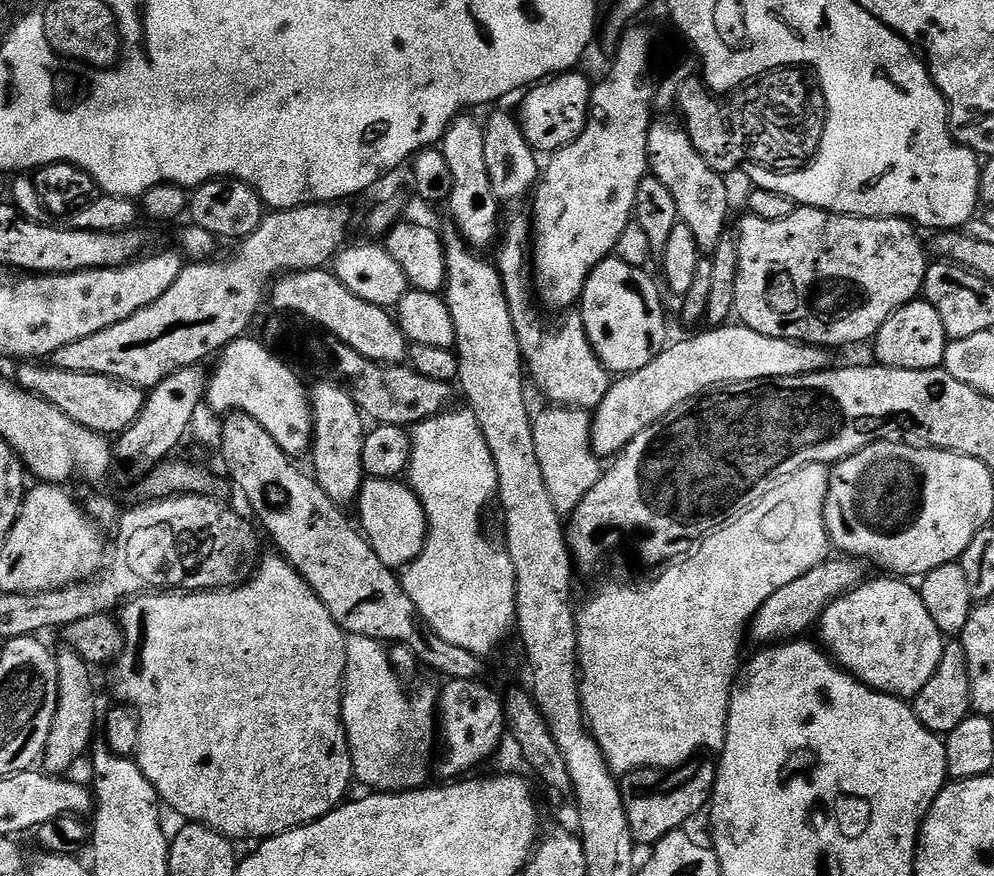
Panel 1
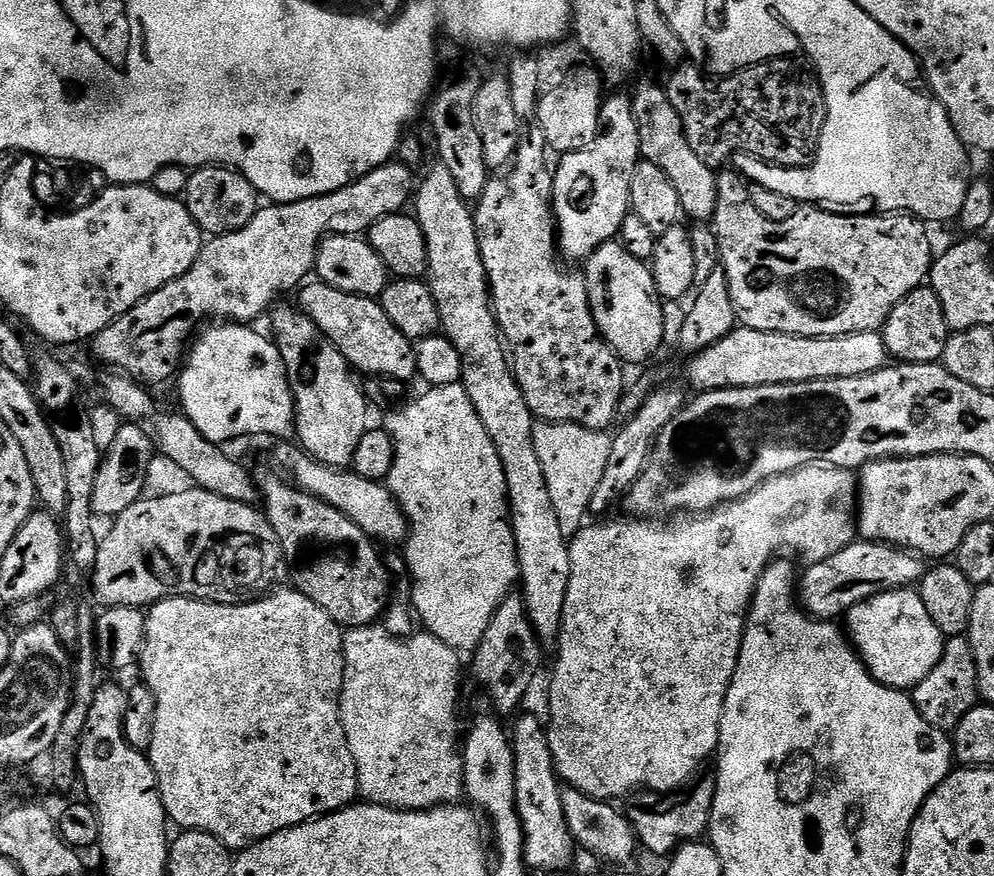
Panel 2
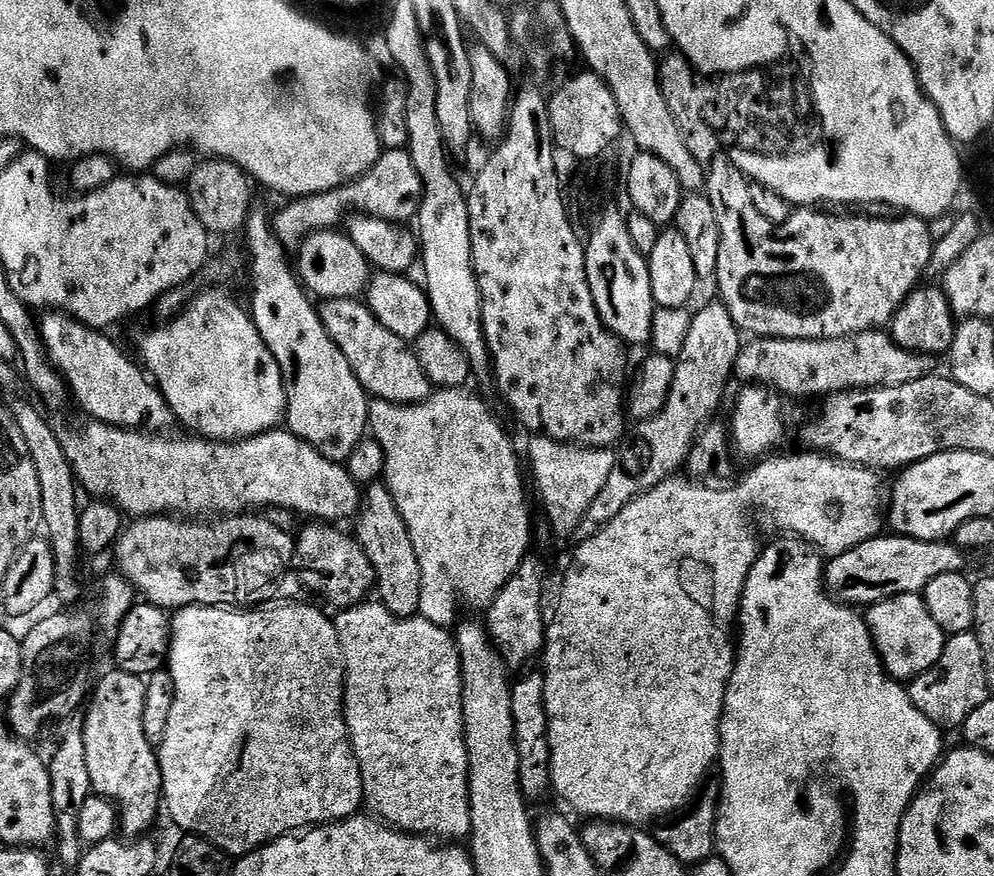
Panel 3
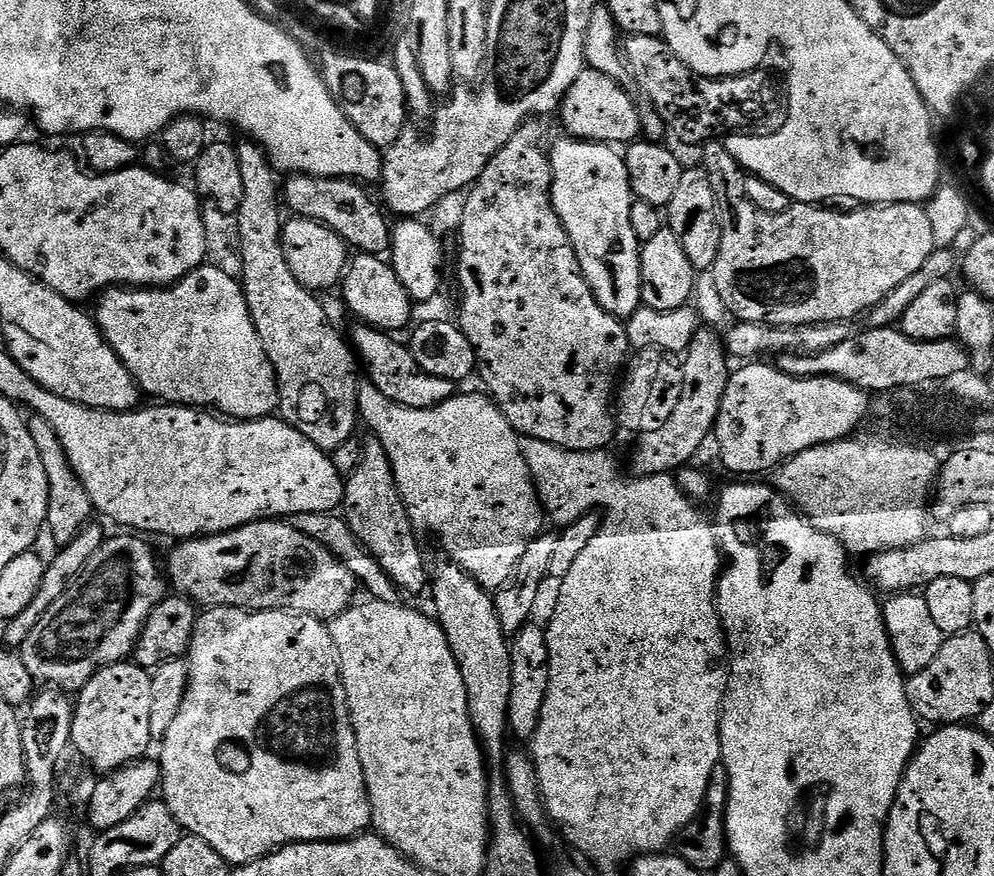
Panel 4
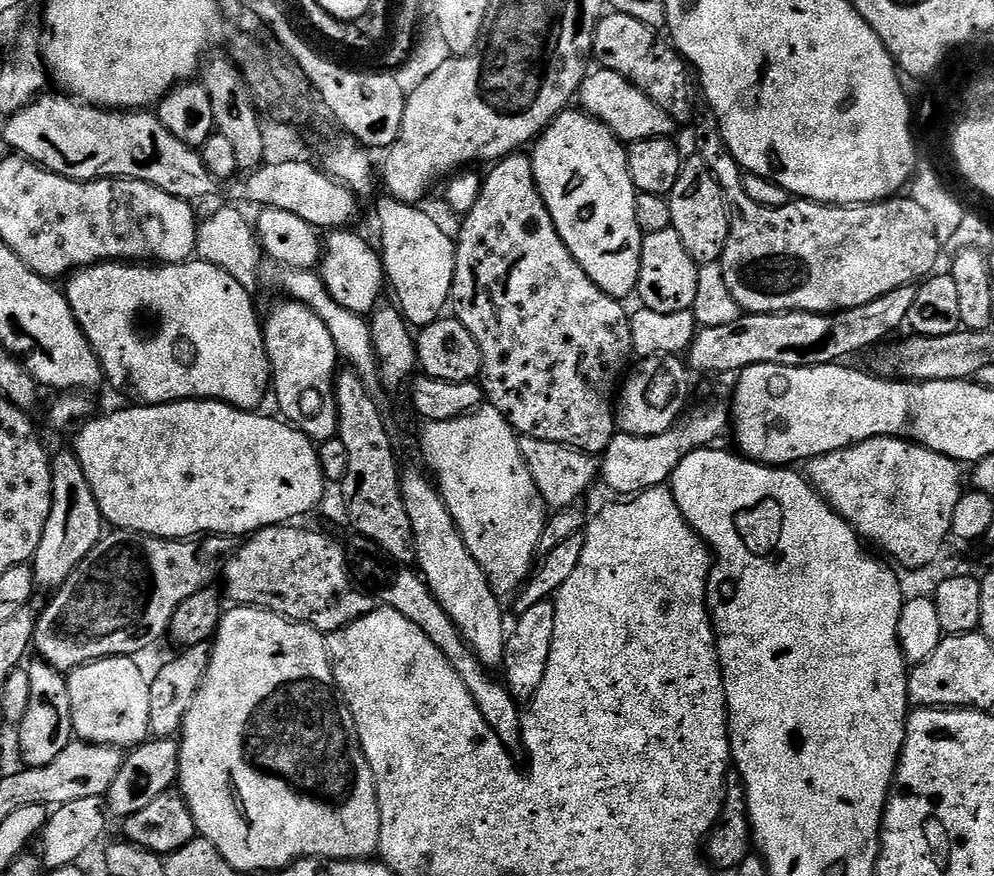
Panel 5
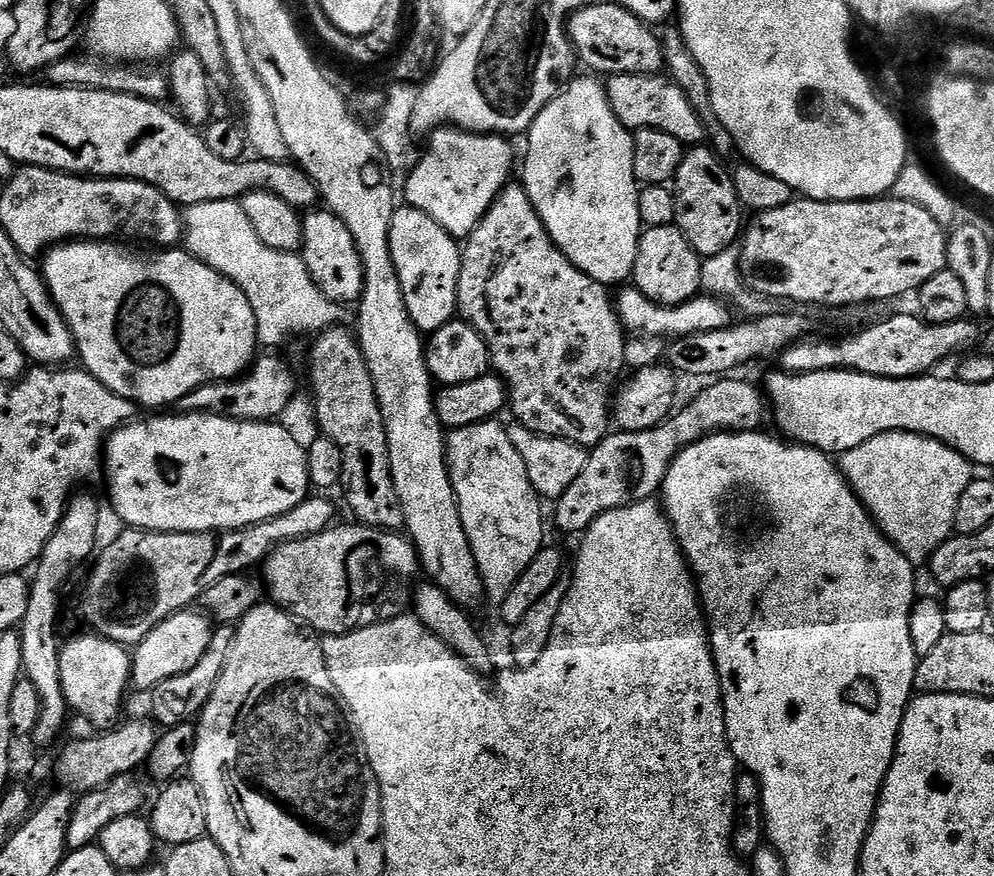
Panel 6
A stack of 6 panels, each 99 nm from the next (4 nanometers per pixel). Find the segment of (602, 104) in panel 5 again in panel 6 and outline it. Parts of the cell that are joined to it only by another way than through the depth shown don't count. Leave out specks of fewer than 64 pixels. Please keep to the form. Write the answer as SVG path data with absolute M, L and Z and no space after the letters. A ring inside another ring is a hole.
M663 75L654 76L608 76L606 80L608 104L617 118L629 130L653 128L666 134L674 134L685 146L700 146L705 143L706 131L702 118L690 106L686 94L671 79Z

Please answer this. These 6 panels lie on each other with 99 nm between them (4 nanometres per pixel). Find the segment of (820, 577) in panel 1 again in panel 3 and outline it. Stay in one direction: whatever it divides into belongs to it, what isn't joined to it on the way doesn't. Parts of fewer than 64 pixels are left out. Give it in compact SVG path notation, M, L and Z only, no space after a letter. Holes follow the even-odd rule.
M881 534L862 542L862 546L854 546L854 550L846 550L846 554L838 554L827 561L824 570L824 587L828 589L829 596L841 604L849 606L871 606L889 600L902 594L920 594L934 578L942 578L942 574L954 574L964 572L967 569L969 557L964 549L955 542L948 540L915 540L909 536L897 536L895 534Z

